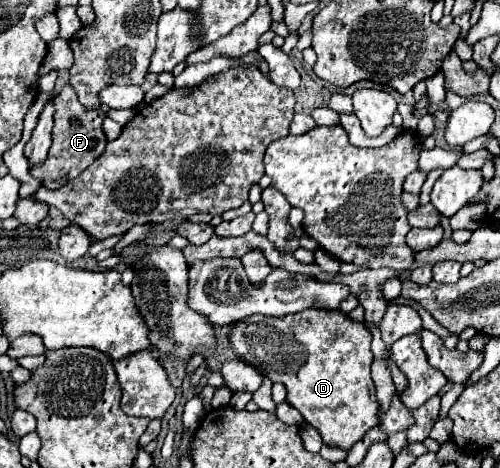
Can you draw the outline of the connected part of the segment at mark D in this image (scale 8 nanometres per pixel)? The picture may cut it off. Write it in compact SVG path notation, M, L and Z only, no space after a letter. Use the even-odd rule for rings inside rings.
M304 309L304 313L294 313L292 317L264 317L252 315L232 325L232 349L240 359L248 365L256 367L258 373L268 377L272 383L282 383L286 387L286 401L300 411L306 423L310 423L324 439L324 445L338 447L342 451L350 451L354 443L358 443L368 429L380 423L378 419L378 399L376 387L370 377L372 365L372 335L364 327L364 323L352 321L342 311L328 309Z

